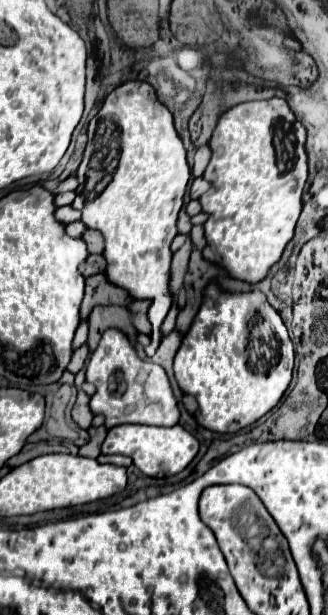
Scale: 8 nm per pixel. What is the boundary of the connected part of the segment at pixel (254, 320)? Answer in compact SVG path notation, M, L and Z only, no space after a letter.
M211 282L205 292L203 292L203 300L201 300L201 308L187 332L187 336L183 338L181 342L181 348L177 350L177 356L175 356L175 364L173 364L173 370L175 370L175 378L177 378L177 384L179 388L185 392L185 394L191 394L195 396L195 400L199 402L199 412L197 412L197 422L201 426L213 432L239 432L241 428L247 428L251 426L253 422L257 422L261 416L265 416L283 396L283 392L287 390L289 382L291 382L291 374L293 374L293 344L289 340L289 334L287 334L287 328L279 316L279 312L267 302L267 296L261 292L261 290L251 290L251 292L225 292L221 290L221 286L217 282Z

